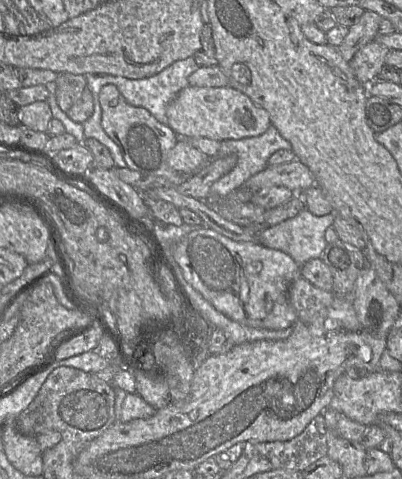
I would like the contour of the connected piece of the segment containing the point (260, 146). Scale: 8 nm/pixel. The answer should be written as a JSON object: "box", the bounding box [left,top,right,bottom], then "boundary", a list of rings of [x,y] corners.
{"box":[210,125,291,199],"boundary":[[[274,125],[261,135],[242,139],[222,140],[218,157],[230,154],[237,155],[236,166],[210,189],[210,198],[221,199],[233,190],[242,187],[250,177],[261,172],[268,166],[270,156],[280,149],[291,149],[291,143],[286,140]]]}

